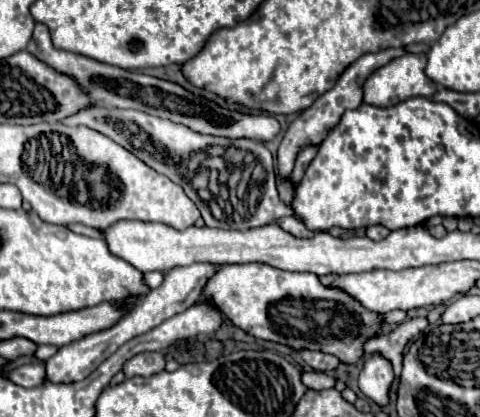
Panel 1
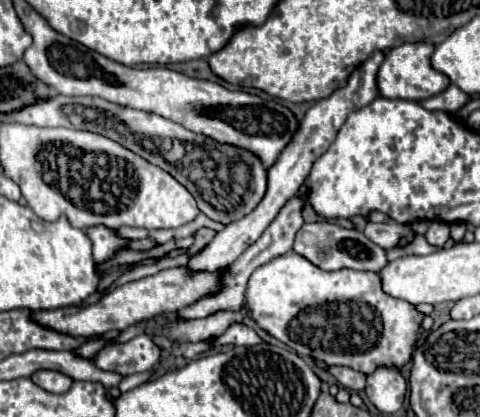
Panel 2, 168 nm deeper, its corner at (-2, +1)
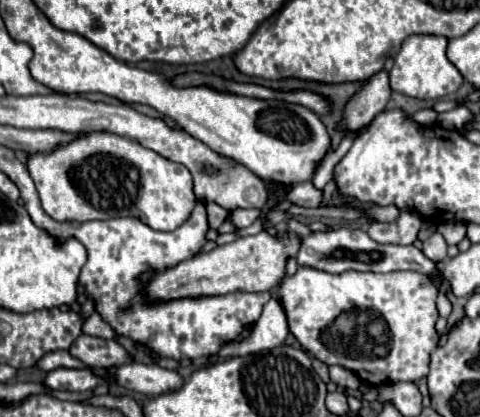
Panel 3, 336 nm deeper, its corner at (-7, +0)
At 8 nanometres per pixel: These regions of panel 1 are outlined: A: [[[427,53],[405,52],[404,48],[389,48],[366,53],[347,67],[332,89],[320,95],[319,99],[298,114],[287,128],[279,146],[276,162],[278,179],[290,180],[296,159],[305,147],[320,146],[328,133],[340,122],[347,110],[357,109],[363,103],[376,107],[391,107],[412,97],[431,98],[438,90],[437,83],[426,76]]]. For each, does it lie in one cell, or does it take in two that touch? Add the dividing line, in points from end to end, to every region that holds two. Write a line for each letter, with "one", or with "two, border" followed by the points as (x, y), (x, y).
A: two, border (404, 53), (395, 56), (378, 67), (365, 79), (362, 86), (363, 101)

